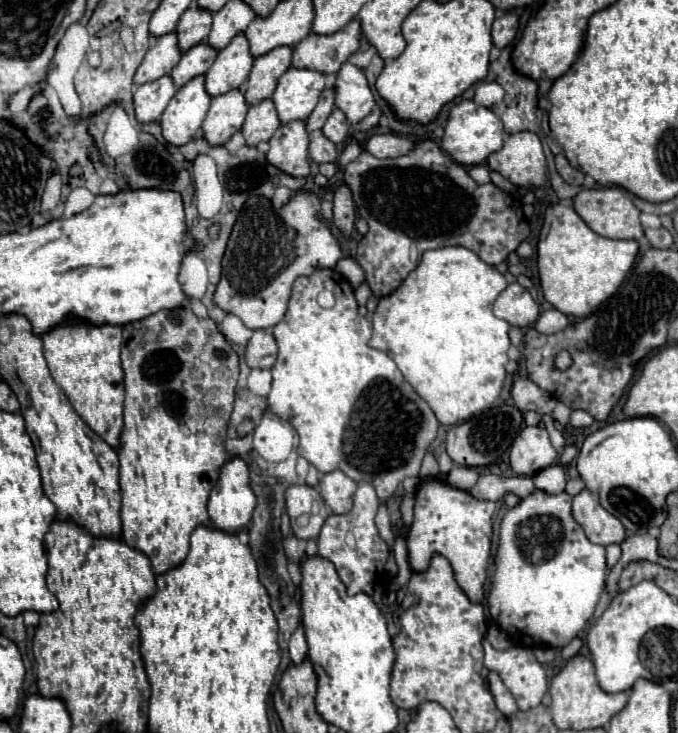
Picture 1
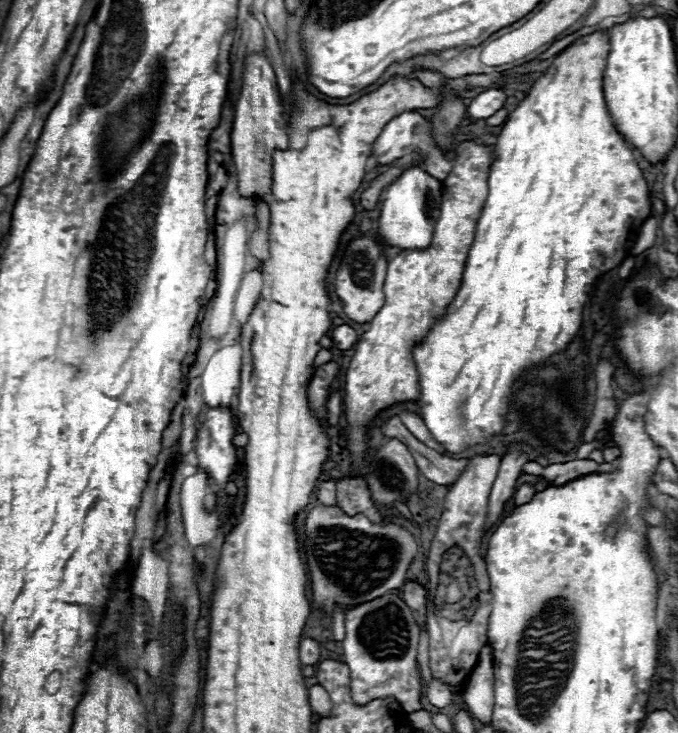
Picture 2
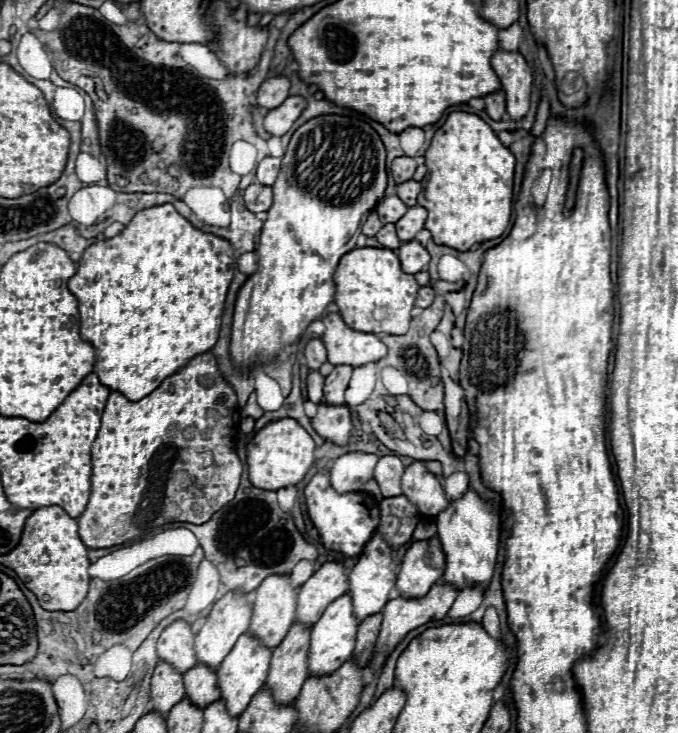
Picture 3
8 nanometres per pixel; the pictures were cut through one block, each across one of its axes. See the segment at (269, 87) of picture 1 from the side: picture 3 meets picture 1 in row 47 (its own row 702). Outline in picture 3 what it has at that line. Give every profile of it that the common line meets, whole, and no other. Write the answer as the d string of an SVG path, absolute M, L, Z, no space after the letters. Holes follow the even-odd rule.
M296 622L296 624L292 624L286 638L274 648L266 688L272 690L278 704L292 702L300 694L300 688L308 678L308 640L310 640L310 632L312 632L312 628Z

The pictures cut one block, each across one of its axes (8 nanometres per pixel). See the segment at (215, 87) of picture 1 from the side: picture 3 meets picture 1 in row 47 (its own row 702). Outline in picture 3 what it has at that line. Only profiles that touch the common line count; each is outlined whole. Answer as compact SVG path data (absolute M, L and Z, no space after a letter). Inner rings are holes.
M246 632L234 644L230 654L220 662L220 666L216 670L218 684L222 690L222 698L226 700L226 708L232 716L240 716L246 710L252 696L264 686L266 676L268 676L268 668L270 668L270 658L272 658L272 648L264 648L264 644L260 644L260 640L256 640L256 636Z

